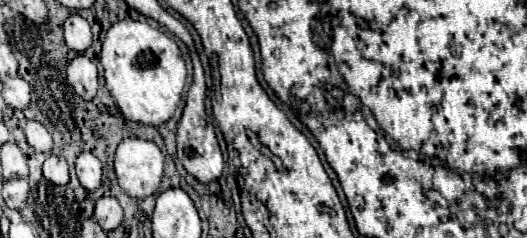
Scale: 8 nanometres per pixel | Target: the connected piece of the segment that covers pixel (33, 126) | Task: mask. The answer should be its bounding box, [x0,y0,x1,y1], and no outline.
[25,120,53,154]

